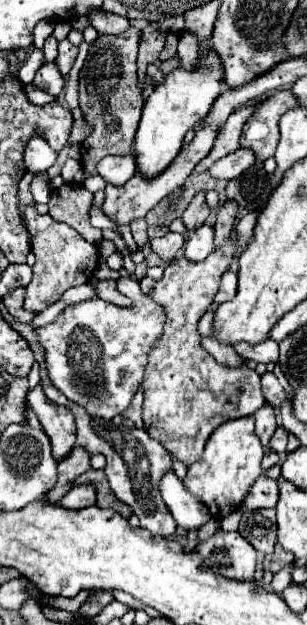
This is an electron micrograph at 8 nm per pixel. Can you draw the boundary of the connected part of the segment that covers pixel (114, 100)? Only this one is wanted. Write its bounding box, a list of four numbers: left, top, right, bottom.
[78,27,144,173]

